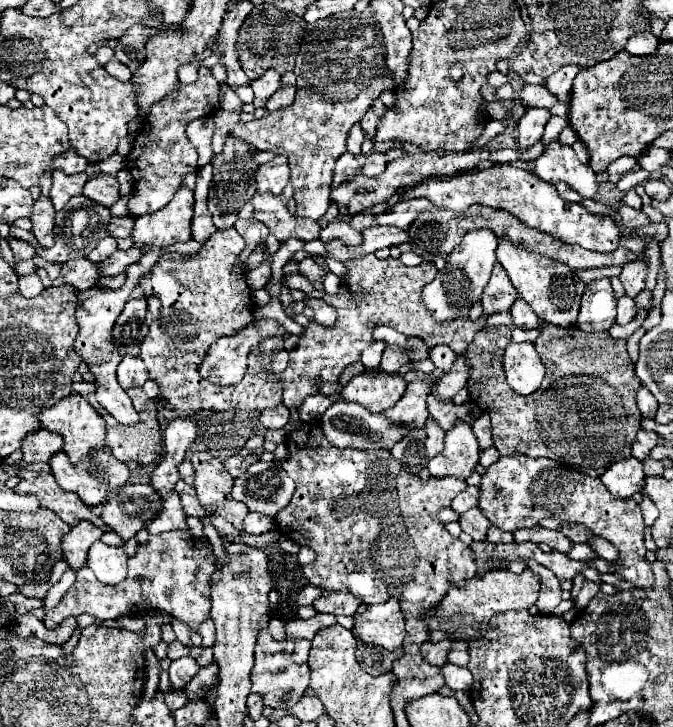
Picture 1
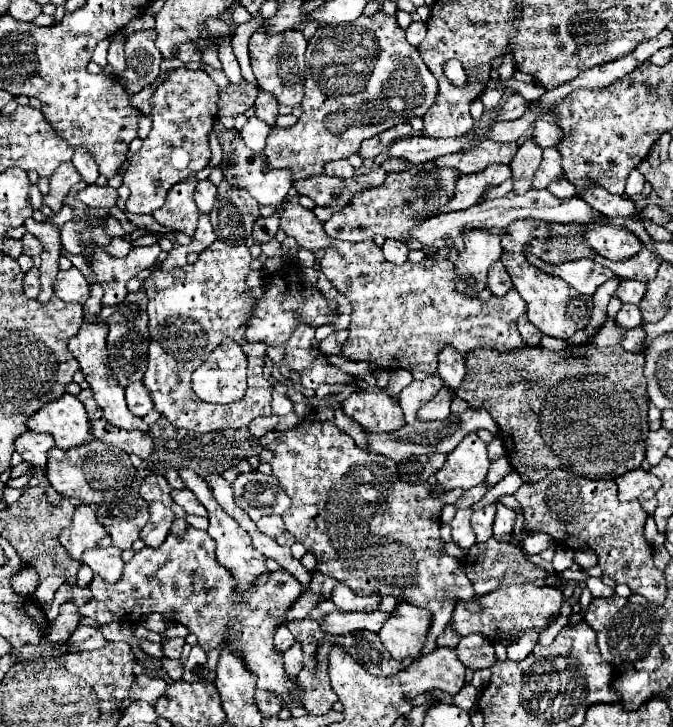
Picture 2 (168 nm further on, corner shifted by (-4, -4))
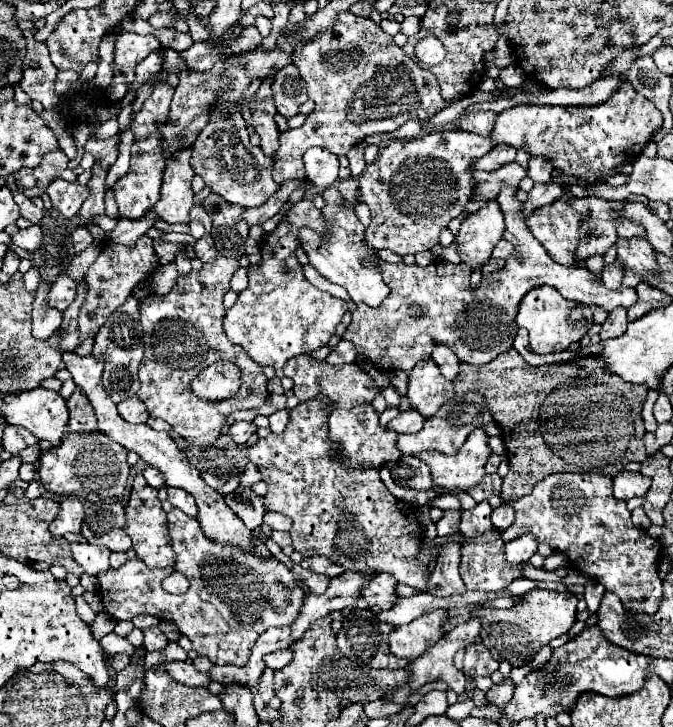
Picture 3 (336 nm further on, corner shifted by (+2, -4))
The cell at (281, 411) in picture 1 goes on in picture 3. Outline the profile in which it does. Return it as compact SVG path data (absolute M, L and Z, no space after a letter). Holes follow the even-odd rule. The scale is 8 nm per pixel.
M235 422L229 428L229 436L235 440L235 444L245 444L251 434L255 434L255 426L251 422Z

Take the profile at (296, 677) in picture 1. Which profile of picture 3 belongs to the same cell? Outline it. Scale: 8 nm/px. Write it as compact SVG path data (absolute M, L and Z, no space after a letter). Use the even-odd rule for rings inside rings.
M171 508L167 518L171 524L171 538L173 538L173 550L177 552L177 564L167 570L145 568L145 564L139 558L133 558L119 568L110 568L101 572L97 575L97 580L99 594L103 596L102 604L105 606L105 612L115 620L131 620L139 614L153 614L153 616L159 616L161 620L175 622L177 630L193 642L193 650L197 654L207 656L213 664L243 666L249 658L253 644L257 642L257 636L261 636L261 632L265 632L267 628L273 628L273 626L283 628L285 624L293 624L293 620L297 620L297 612L301 612L301 604L305 598L303 590L293 580L291 570L285 564L281 564L277 558L271 556L271 558L263 560L257 556L257 552L255 552L257 536L251 538L251 550L241 552L241 548L233 548L231 544L225 546L225 544L217 544L217 542L209 540L205 536L205 532L201 530L199 520L187 516L179 508ZM173 570L181 572L189 578L191 586L185 594L173 596L161 588L163 578L169 576Z

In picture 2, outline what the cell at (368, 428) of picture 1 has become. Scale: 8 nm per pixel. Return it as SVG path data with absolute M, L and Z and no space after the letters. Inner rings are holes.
M465 410L461 416L455 416L451 414L447 420L443 422L423 422L423 420L417 420L415 424L405 424L403 428L395 430L395 432L383 432L383 434L377 434L377 432L367 432L363 430L365 438L367 438L367 450L369 452L375 452L375 454L383 454L383 456L389 456L393 458L395 462L401 462L403 458L411 458L411 456L421 456L421 454L431 454L431 452L443 452L443 454L449 454L451 450L455 450L455 446L467 436L471 434L473 430L477 428L485 428L489 430L493 436L499 436L499 426L495 424L495 420L489 416L487 410Z

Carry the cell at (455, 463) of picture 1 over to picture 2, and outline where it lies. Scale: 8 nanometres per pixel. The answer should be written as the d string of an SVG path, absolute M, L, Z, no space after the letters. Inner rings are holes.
M471 432L467 440L461 440L455 452L447 454L445 466L435 476L447 490L467 490L485 480L489 464L491 462L487 458L487 444Z

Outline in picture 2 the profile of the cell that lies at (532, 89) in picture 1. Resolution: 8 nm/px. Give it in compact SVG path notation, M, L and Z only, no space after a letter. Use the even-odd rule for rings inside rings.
M513 92L505 104L501 104L497 110L493 110L493 118L495 120L515 120L515 118L521 118L523 112L527 110L527 106L529 106L527 100L519 92Z

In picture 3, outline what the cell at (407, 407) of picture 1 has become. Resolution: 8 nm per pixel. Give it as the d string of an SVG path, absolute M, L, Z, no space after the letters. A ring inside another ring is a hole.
M425 360L411 370L407 398L419 414L423 414L423 398L427 414L435 414L453 396L453 384L439 374L439 368L433 364L433 360ZM423 370L427 372L423 374Z

